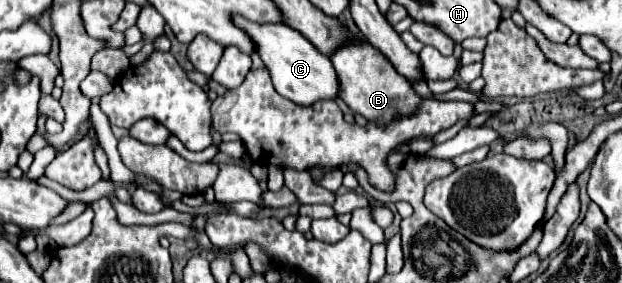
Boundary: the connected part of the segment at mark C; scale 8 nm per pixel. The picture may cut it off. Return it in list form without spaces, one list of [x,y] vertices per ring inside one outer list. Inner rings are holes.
[[[235,17],[235,23],[249,31],[249,37],[257,45],[257,53],[269,69],[279,95],[305,107],[311,107],[315,101],[339,99],[339,79],[331,59],[321,55],[321,51],[317,51],[299,31],[285,25],[257,25],[241,17]]]

